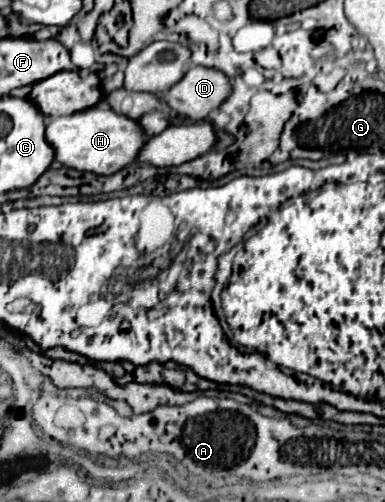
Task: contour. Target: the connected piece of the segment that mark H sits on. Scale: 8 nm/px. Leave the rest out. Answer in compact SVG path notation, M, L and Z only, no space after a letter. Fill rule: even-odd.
M98 104L90 110L50 120L46 124L46 140L54 146L58 162L82 172L110 176L136 162L144 146L144 128L138 120L120 116L108 104Z

